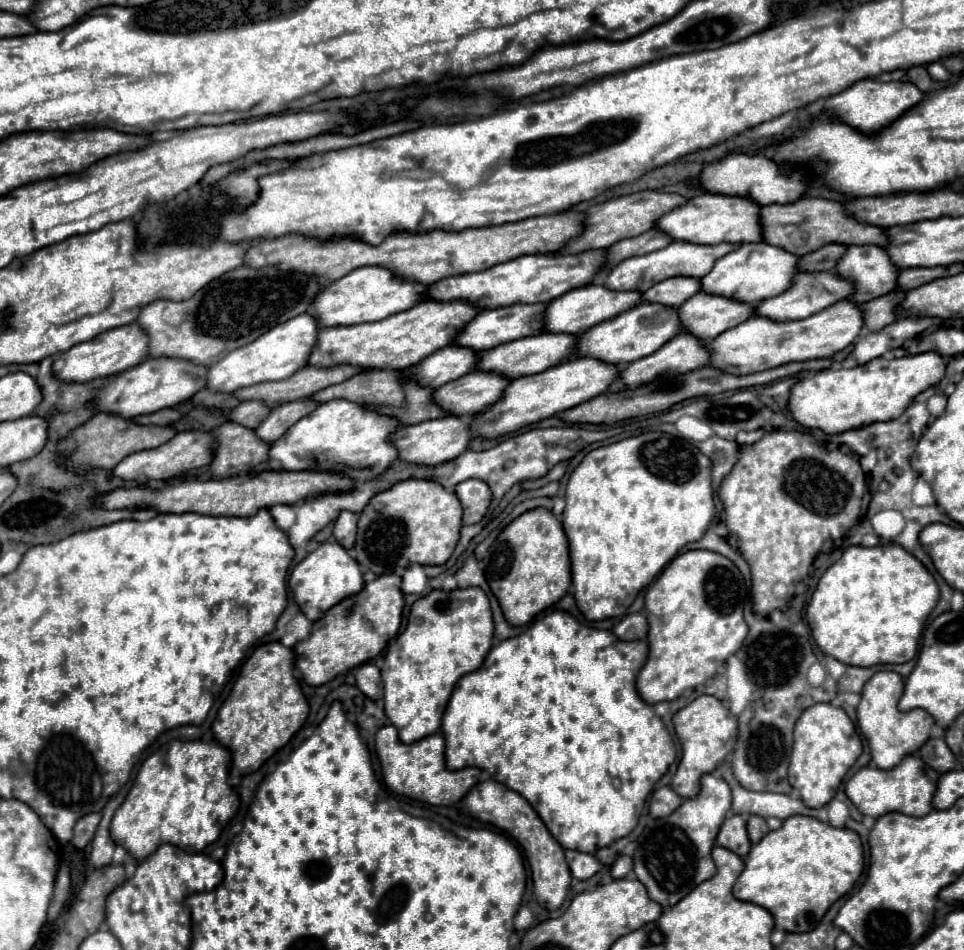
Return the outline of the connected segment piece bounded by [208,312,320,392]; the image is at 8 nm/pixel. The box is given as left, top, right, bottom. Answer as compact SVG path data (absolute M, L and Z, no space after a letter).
M312 312L300 314L288 322L282 322L280 326L274 326L266 334L262 334L256 342L250 342L240 350L232 350L226 358L210 366L208 388L236 392L240 388L254 386L268 380L286 380L308 364L310 354L318 344L318 334L320 334L320 324Z

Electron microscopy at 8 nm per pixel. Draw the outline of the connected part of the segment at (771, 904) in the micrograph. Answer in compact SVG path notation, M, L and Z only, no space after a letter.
M790 816L782 822L782 826L774 832L768 832L760 842L756 842L746 858L746 868L738 876L732 894L738 900L746 900L766 908L772 918L776 930L800 934L814 930L826 910L844 894L848 894L856 880L864 870L864 852L862 842L854 830L848 828L834 828L810 816Z

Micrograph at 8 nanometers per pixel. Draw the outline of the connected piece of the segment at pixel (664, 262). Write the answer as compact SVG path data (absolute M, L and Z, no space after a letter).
M676 240L672 242L672 246L666 246L664 250L656 250L644 256L634 256L634 258L626 258L620 264L616 264L602 280L602 286L606 286L608 290L638 290L644 292L648 290L648 286L654 286L656 282L662 282L664 278L672 278L672 276L692 276L692 278L704 278L712 266L716 264L718 258L722 258L724 254L732 252L734 244L714 244L714 246L702 246L702 244L692 244L692 242L682 242Z

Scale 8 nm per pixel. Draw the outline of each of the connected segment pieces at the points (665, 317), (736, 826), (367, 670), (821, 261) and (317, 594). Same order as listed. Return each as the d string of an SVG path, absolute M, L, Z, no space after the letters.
M642 302L640 306L586 330L578 340L576 356L592 356L608 364L626 366L630 362L636 362L640 358L654 354L658 348L662 348L666 342L670 342L674 336L682 332L684 332L684 326L682 326L678 308Z
M744 816L726 818L718 836L716 836L716 844L732 850L740 858L744 858L752 846L748 840L748 834L746 834L746 818Z
M362 664L360 668L356 668L354 676L356 676L358 688L360 688L370 700L380 700L380 698L384 696L380 670L378 670L374 664Z
M828 244L822 246L820 250L806 254L800 258L800 270L806 272L824 272L824 270L834 270L844 256L846 246L844 244Z
M324 542L314 552L310 552L300 564L294 566L294 570L290 572L288 586L292 588L300 610L308 616L308 620L316 622L338 602L358 594L364 588L364 576L360 572L358 562L348 554L346 548L342 548L340 544Z

